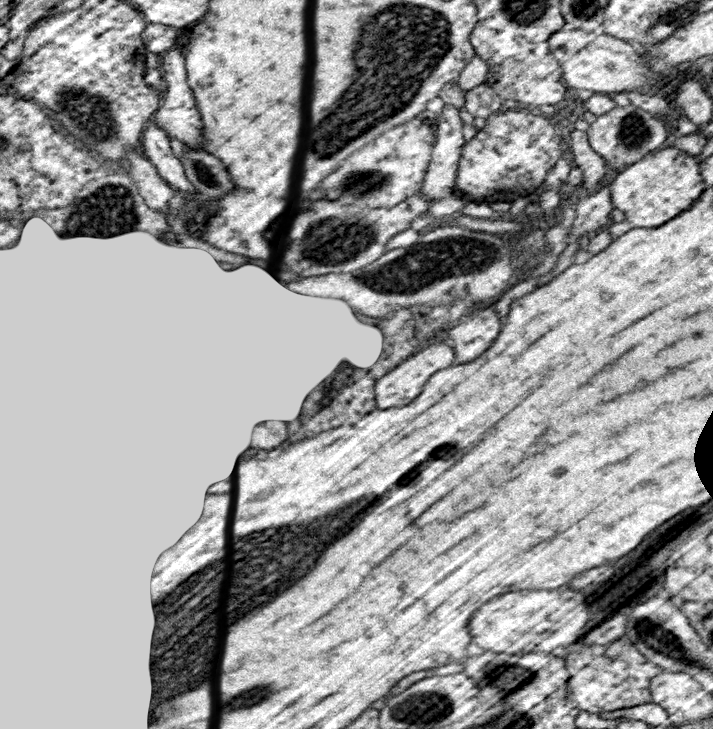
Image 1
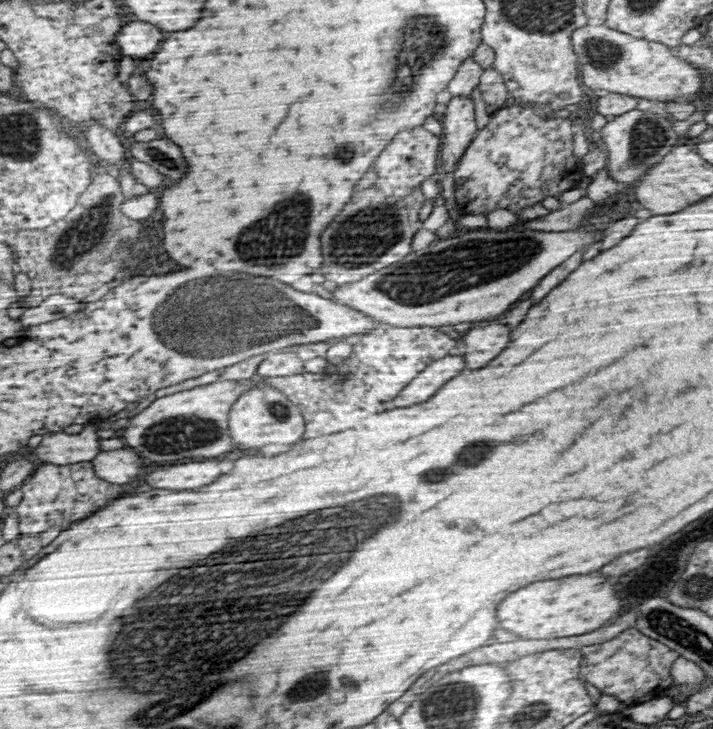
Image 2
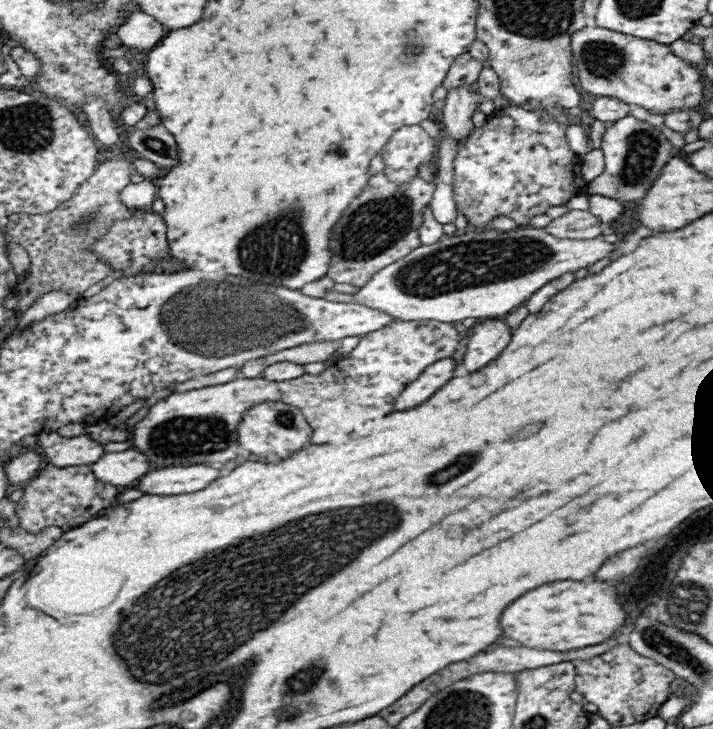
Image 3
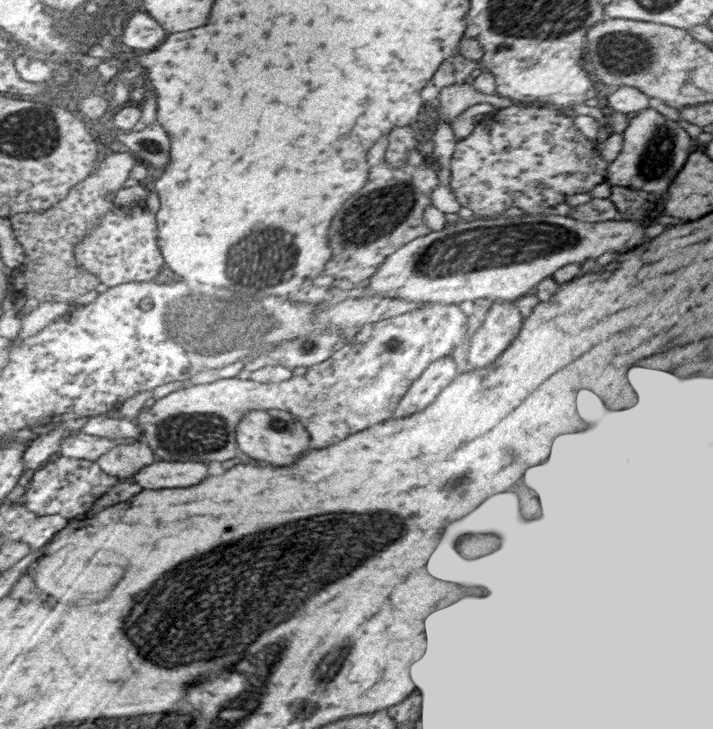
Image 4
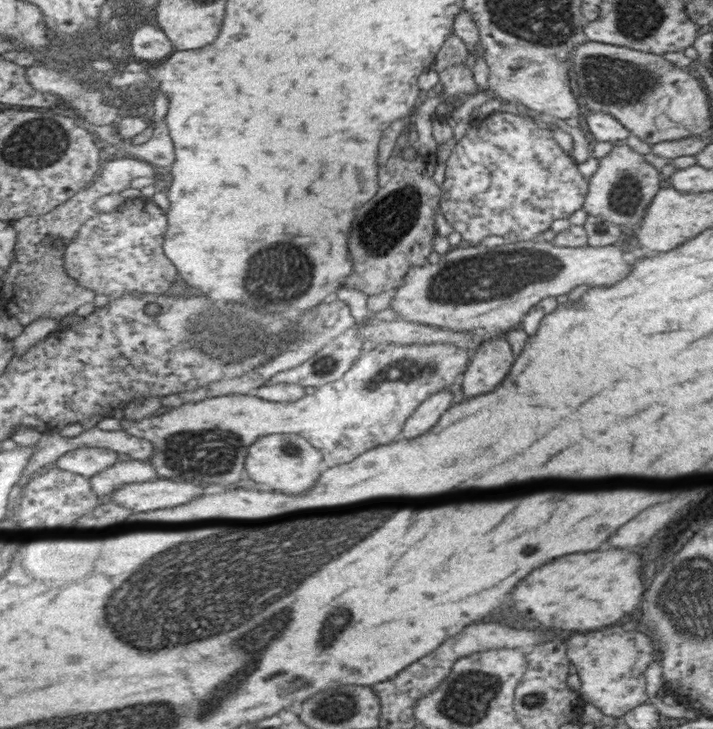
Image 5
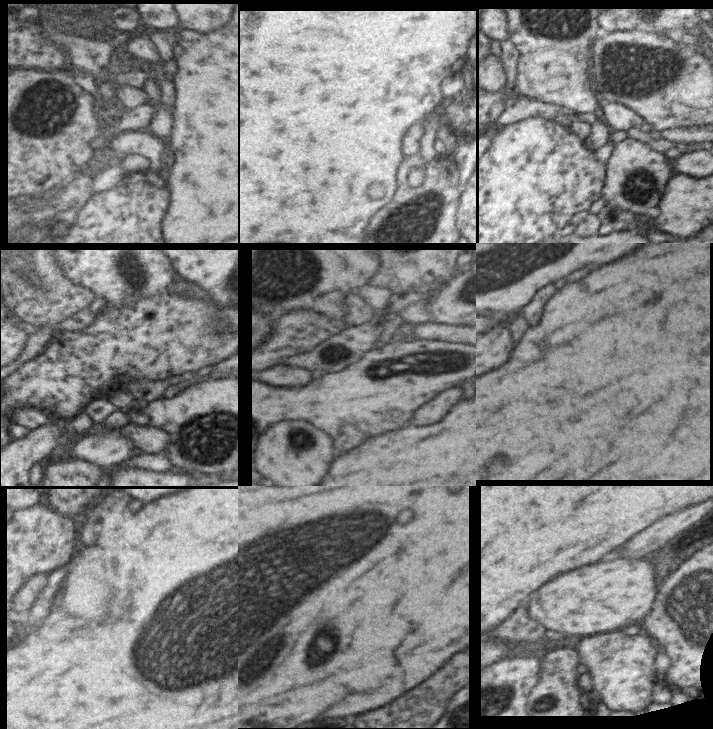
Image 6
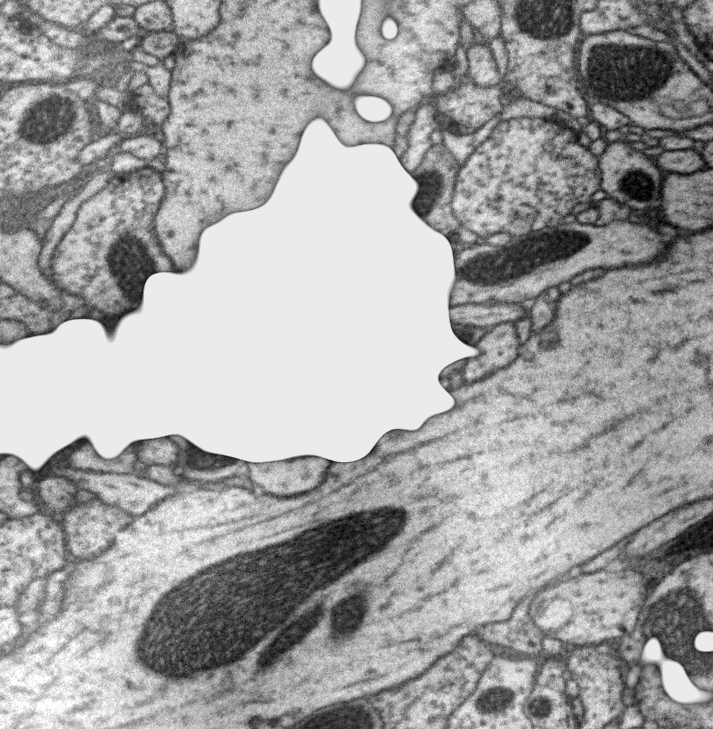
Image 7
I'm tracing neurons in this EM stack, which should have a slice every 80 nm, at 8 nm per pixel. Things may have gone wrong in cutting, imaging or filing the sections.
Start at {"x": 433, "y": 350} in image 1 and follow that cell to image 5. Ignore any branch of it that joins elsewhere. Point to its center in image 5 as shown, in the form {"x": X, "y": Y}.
{"x": 426, "y": 415}

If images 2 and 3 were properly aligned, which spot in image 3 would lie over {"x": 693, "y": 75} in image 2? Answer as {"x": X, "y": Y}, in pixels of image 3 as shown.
{"x": 687, "y": 77}

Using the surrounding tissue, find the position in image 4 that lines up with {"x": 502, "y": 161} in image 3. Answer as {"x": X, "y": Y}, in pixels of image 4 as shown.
{"x": 505, "y": 154}

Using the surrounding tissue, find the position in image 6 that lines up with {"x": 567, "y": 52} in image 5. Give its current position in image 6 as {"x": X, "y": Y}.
{"x": 584, "y": 45}

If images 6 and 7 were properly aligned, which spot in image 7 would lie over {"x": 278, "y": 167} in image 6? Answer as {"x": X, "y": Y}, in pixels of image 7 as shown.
{"x": 269, "y": 155}

